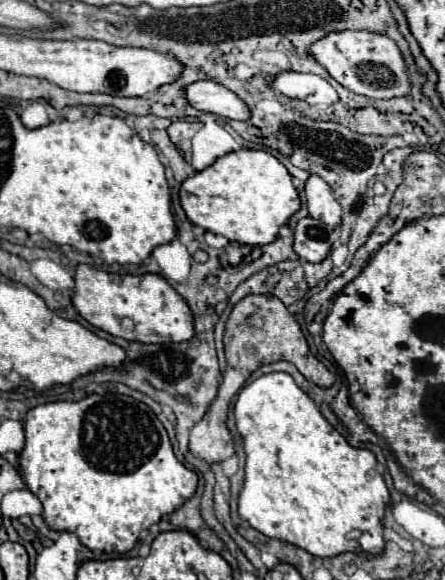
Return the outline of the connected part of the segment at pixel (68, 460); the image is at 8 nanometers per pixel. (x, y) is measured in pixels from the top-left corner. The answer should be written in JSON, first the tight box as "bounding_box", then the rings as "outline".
{"bounding_box":[19,394,197,554],"outline":[[[89,394],[77,402],[47,402],[47,404],[41,404],[41,406],[35,406],[27,412],[27,418],[25,418],[25,448],[19,456],[19,466],[21,466],[21,474],[25,478],[25,484],[27,488],[41,500],[43,504],[43,520],[47,522],[47,526],[51,530],[57,530],[57,532],[63,532],[63,530],[71,530],[79,542],[83,546],[87,546],[89,550],[103,550],[103,552],[119,552],[119,554],[125,554],[129,552],[137,540],[139,540],[139,534],[143,530],[147,530],[151,524],[159,522],[163,514],[171,514],[175,512],[185,500],[189,500],[197,488],[197,474],[193,470],[187,470],[173,454],[173,448],[171,448],[171,442],[169,442],[169,436],[163,428],[163,424],[159,422],[159,418],[153,414],[153,410],[143,404],[141,400],[135,400],[131,396],[123,396],[123,394]]]}

